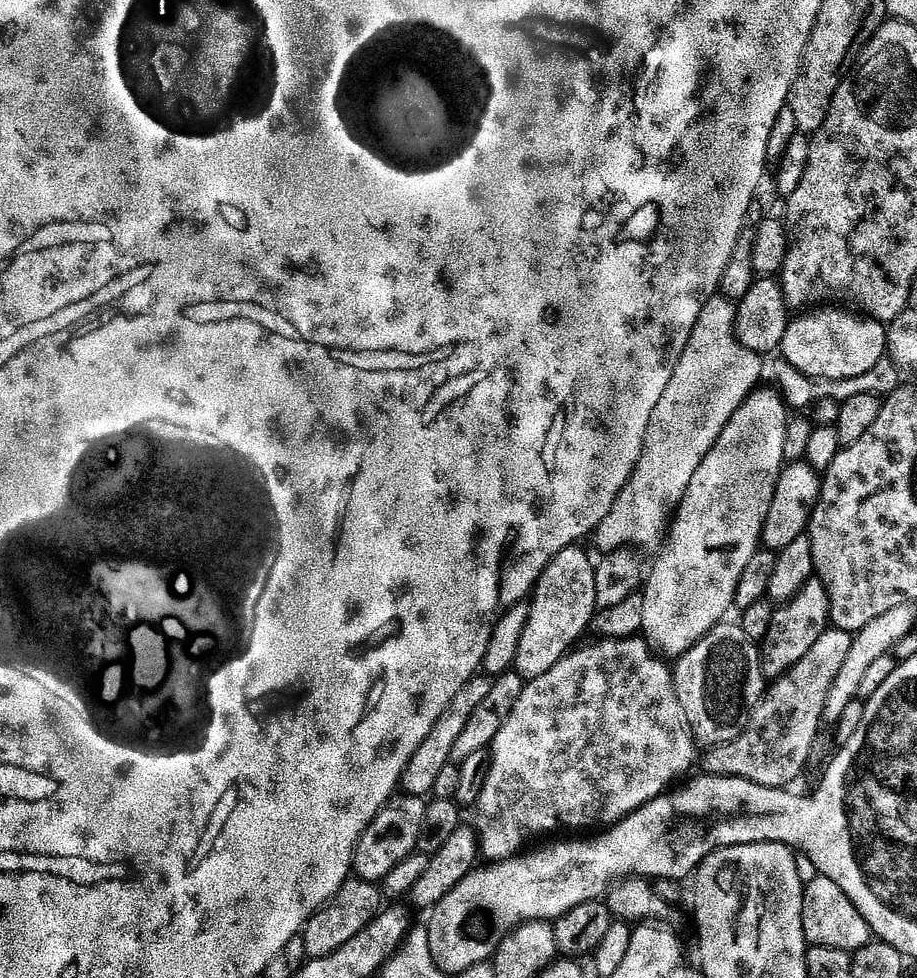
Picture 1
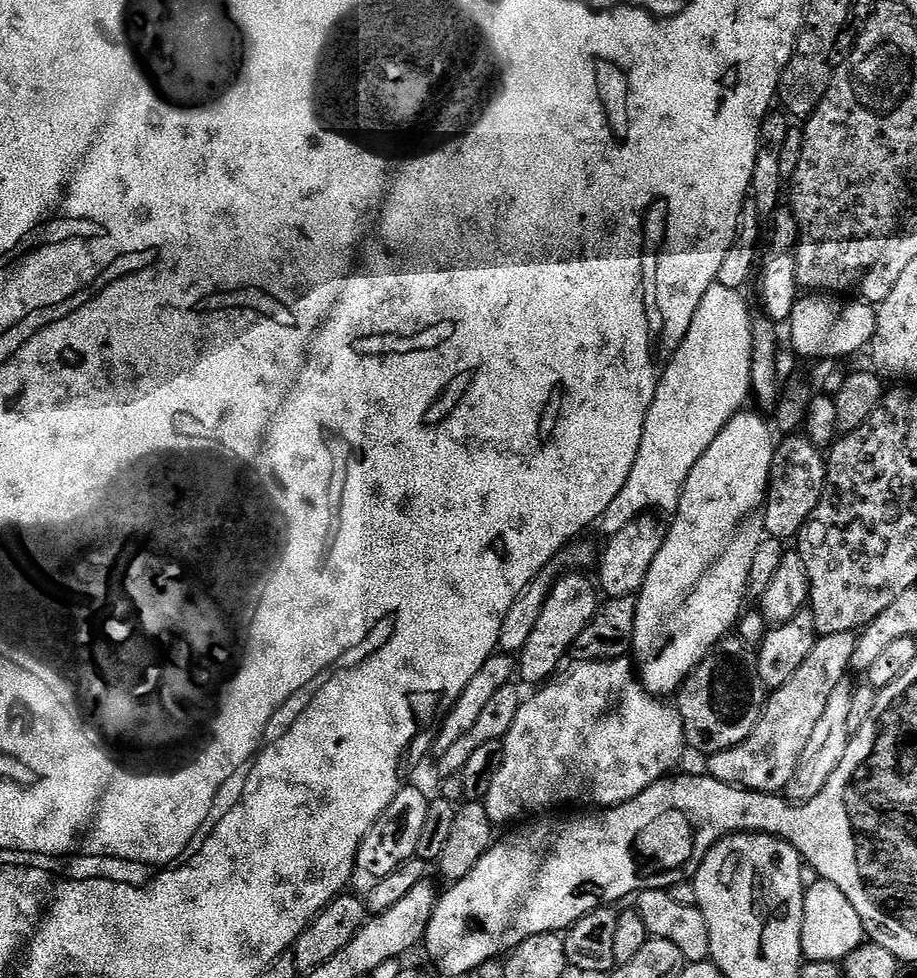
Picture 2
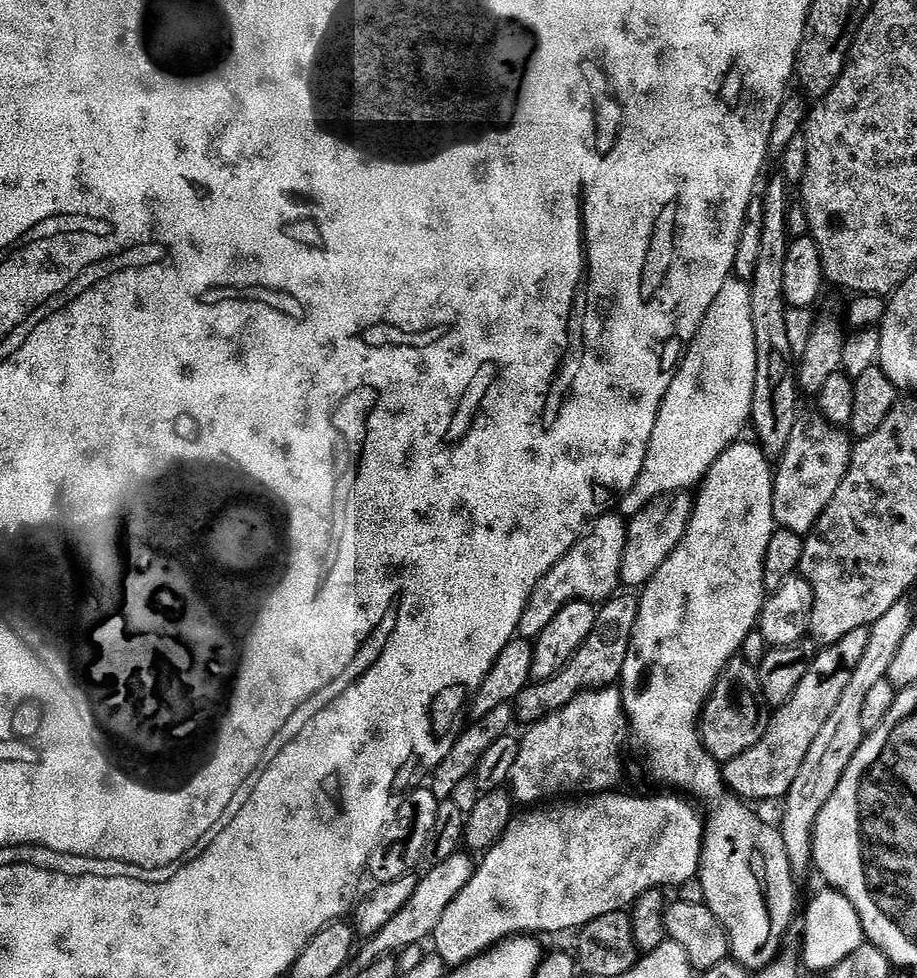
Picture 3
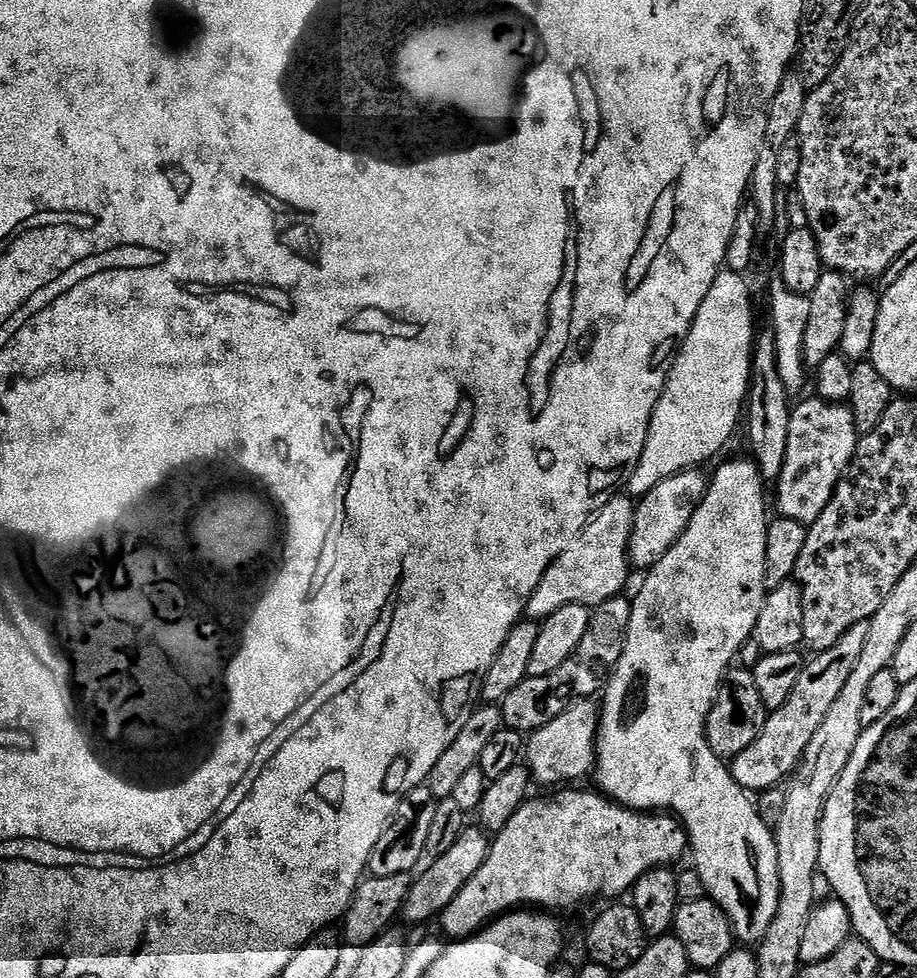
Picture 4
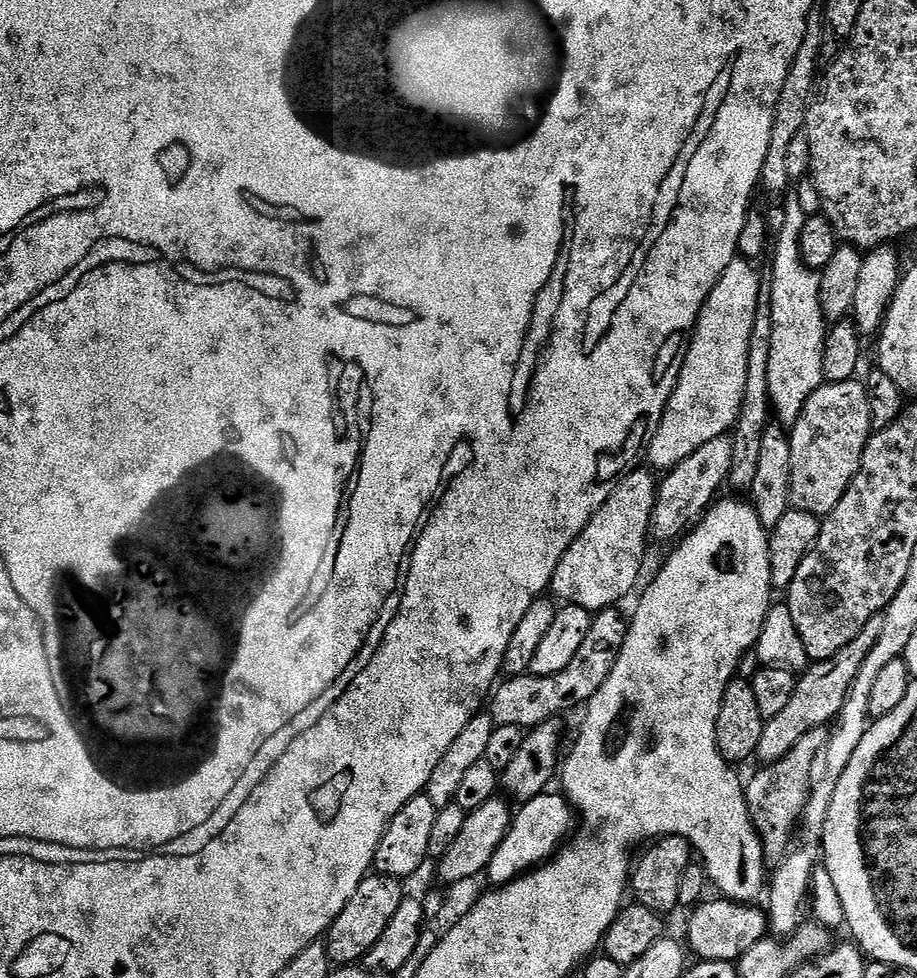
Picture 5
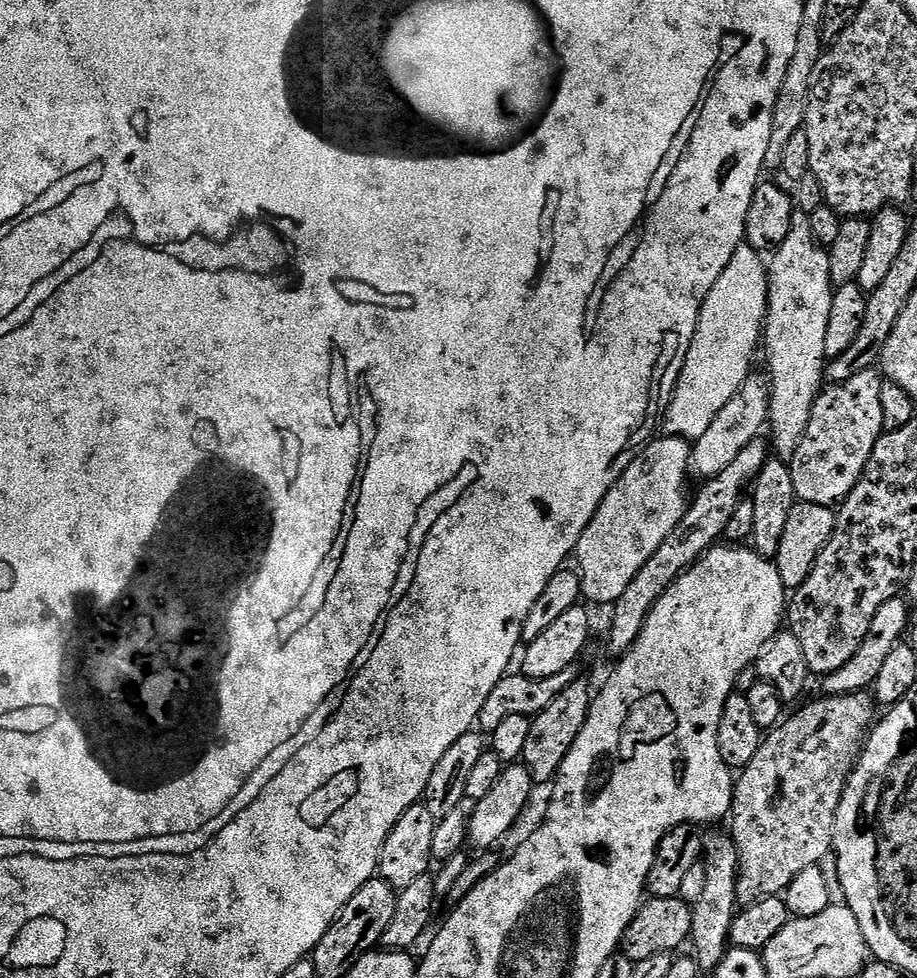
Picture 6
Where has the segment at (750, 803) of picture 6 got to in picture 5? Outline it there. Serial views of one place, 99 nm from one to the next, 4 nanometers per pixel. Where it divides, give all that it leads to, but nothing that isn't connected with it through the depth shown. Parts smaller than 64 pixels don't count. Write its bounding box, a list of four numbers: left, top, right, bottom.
[752,727,828,861]

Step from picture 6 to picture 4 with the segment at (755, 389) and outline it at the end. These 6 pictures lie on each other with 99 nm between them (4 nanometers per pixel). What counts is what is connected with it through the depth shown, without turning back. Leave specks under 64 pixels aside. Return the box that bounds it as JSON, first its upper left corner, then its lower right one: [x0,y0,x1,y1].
[628,468,710,569]

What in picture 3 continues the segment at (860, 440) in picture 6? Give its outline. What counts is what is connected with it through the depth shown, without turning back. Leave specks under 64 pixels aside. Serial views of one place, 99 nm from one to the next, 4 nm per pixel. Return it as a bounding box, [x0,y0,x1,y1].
[772,430,850,534]

